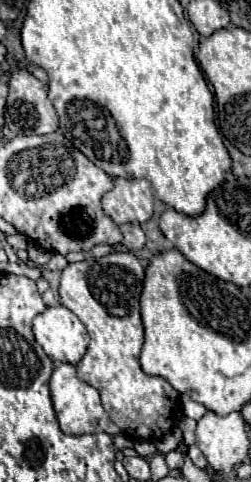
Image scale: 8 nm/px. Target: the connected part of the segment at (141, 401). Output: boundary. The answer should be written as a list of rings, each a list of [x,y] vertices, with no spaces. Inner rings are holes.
[[[109,253],[105,257],[91,257],[79,263],[69,263],[61,273],[59,295],[61,303],[71,309],[89,331],[89,347],[85,357],[77,363],[77,375],[81,381],[93,385],[101,393],[101,401],[113,423],[131,439],[159,439],[167,433],[167,417],[179,413],[179,393],[163,377],[143,373],[139,365],[139,351],[143,347],[143,321],[139,297],[143,291],[145,265],[133,253]]]

